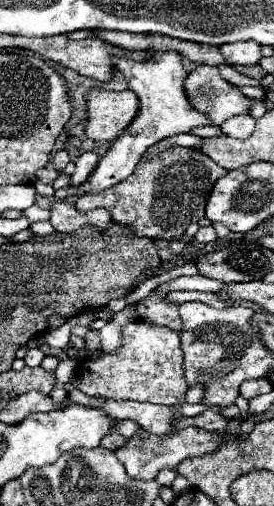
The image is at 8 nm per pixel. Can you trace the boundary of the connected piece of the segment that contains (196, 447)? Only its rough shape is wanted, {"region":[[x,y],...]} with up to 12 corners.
{"region":[[193,426],[175,436],[141,428],[117,450],[127,474],[153,480],[161,468],[213,452],[223,438]]}

